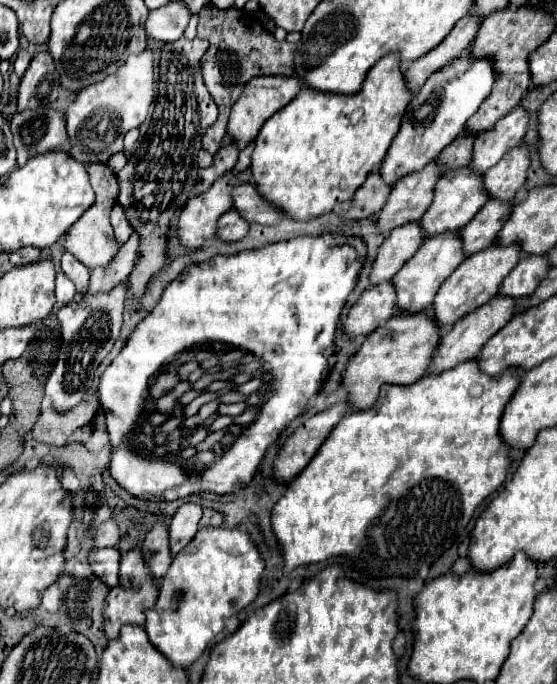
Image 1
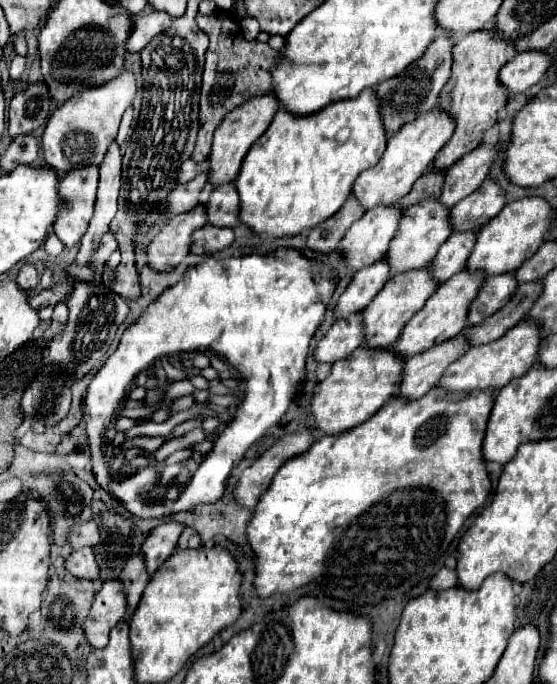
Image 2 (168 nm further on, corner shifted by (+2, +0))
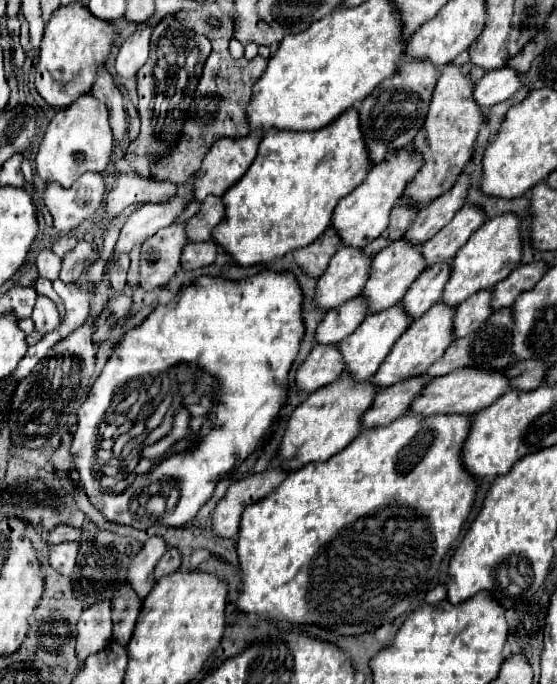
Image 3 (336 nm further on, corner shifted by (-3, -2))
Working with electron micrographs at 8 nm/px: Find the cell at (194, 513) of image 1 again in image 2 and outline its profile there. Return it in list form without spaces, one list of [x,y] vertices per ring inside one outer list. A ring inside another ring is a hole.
[[[166,521],[150,531],[148,539],[142,545],[142,555],[146,557],[146,567],[150,575],[156,573],[158,567],[172,555],[184,527],[186,527],[184,523]]]

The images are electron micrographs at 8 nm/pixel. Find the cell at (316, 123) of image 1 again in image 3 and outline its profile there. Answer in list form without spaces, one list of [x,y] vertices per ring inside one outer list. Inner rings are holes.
[[[347,109],[331,125],[309,133],[271,129],[263,135],[259,143],[259,153],[247,173],[225,191],[225,219],[213,229],[211,239],[219,247],[223,247],[241,267],[271,263],[273,259],[283,257],[289,251],[301,249],[307,243],[313,243],[319,235],[323,235],[323,231],[331,223],[339,199],[349,195],[367,177],[369,169],[371,163],[367,163],[367,151],[363,151],[363,135],[359,135],[359,117],[355,115],[355,109]]]

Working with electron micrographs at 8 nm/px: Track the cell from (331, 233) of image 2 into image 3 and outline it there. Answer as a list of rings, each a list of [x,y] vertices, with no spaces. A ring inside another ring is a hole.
[[[327,229],[319,239],[315,239],[313,245],[293,251],[293,257],[305,275],[317,279],[319,275],[323,275],[331,255],[335,255],[337,247],[339,247],[339,237],[335,235],[333,229]]]

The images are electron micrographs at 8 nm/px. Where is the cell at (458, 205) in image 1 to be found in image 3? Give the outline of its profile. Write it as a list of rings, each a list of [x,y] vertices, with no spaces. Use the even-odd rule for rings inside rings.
[[[393,241],[389,247],[385,247],[381,253],[375,255],[375,259],[371,261],[371,271],[369,271],[369,279],[361,291],[363,299],[367,301],[367,313],[381,313],[393,305],[399,303],[399,299],[403,297],[403,291],[407,291],[407,287],[423,273],[423,255],[419,251],[419,247],[405,243],[405,241]]]

